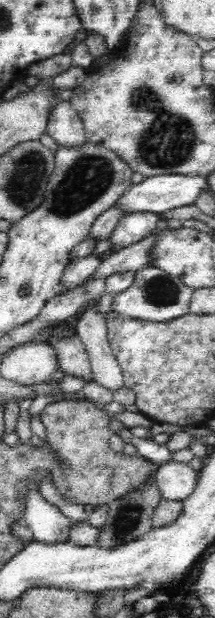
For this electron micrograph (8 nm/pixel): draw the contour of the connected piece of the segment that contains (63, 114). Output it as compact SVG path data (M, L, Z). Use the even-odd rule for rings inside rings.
M69 101L62 103L52 112L47 123L48 133L59 146L79 146L88 141L84 125Z

